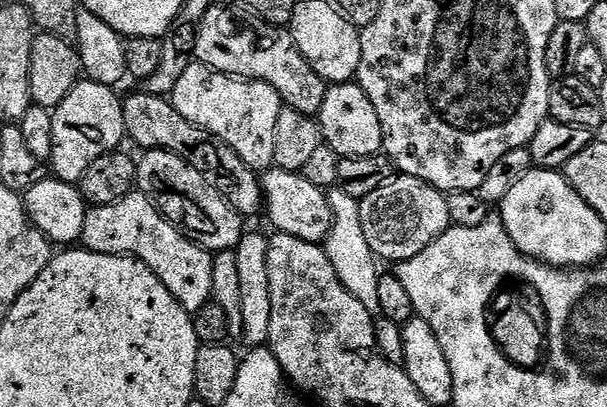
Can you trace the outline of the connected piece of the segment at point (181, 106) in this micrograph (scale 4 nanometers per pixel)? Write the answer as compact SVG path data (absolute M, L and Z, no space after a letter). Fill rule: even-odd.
M191 63L176 83L172 100L177 116L213 137L219 137L250 169L265 171L274 165L276 123L284 102L277 88L266 79L239 79L219 73L207 65Z

